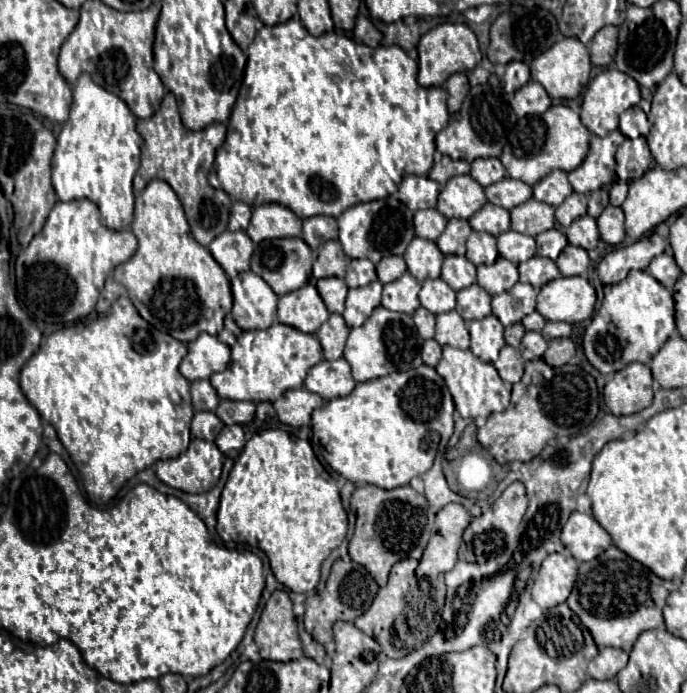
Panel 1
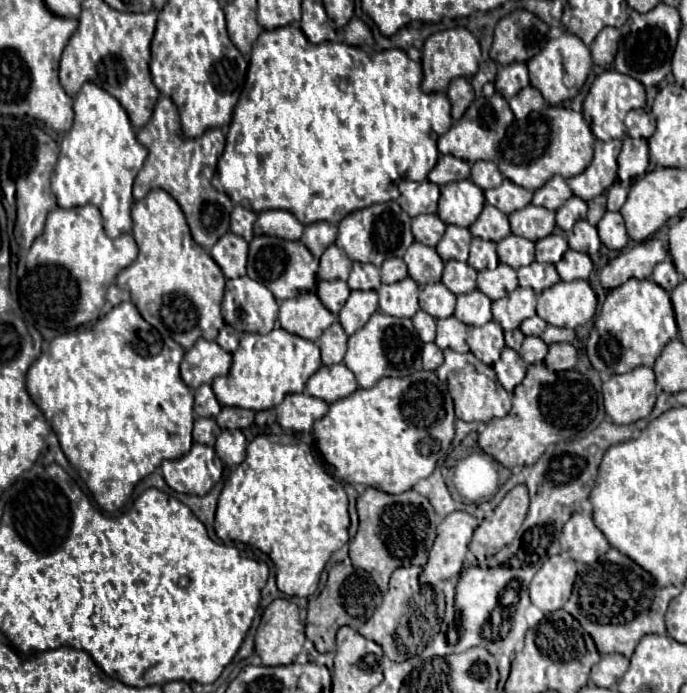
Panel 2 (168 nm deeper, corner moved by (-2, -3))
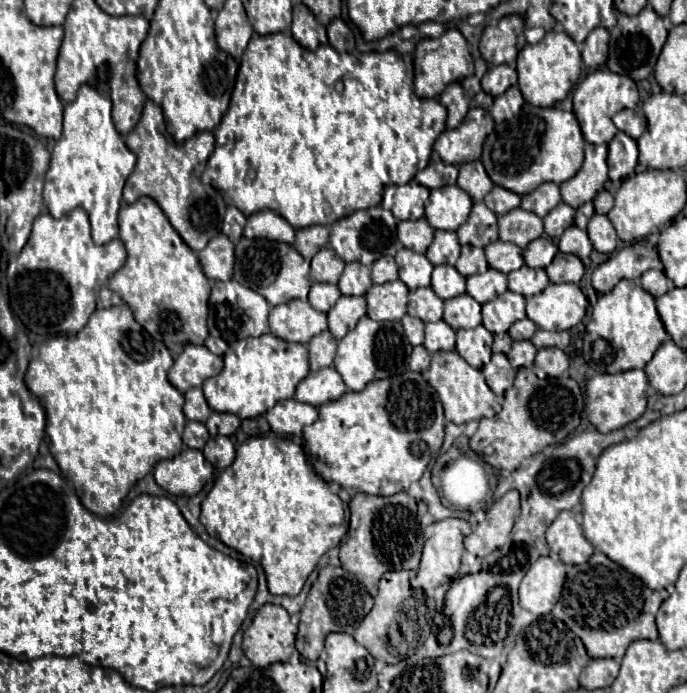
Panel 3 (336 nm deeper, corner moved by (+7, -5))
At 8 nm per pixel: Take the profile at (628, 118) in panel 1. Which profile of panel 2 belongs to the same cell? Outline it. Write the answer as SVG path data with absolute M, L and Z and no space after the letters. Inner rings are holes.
M635 109L625 117L627 134L631 138L649 138L655 132L655 124L644 109Z

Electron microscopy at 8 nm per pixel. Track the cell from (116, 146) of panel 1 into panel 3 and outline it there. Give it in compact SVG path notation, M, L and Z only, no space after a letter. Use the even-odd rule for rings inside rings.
M82 86L74 102L64 108L64 132L51 152L50 168L44 180L44 202L54 218L74 208L84 208L92 224L92 240L96 244L118 238L118 208L122 188L134 170L136 156L124 144L112 124L112 102L94 88Z

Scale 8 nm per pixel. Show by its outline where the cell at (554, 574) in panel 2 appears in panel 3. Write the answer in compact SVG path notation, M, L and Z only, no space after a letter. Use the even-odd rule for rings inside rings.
M550 556L538 558L522 578L520 606L536 616L548 614L562 594L564 580L566 570L560 560L554 560Z

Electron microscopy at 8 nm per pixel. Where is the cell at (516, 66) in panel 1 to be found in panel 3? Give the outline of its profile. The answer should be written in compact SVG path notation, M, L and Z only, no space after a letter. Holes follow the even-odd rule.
M492 66L488 68L488 72L482 78L482 90L486 94L490 94L492 98L502 96L502 92L506 92L510 86L516 86L518 78L516 78L516 70L512 66Z

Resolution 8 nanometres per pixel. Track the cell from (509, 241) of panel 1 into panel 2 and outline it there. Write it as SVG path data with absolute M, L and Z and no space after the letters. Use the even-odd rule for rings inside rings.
M511 234L501 242L497 242L497 256L503 264L517 270L535 260L535 244L527 238L519 238Z

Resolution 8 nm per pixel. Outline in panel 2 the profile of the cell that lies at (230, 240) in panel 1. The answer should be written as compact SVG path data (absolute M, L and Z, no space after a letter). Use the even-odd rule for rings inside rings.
M227 232L223 238L217 240L217 244L211 248L209 254L217 262L225 278L239 278L245 274L247 246L249 244L243 242L243 238Z

